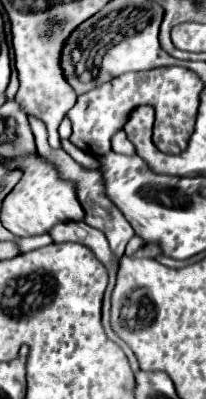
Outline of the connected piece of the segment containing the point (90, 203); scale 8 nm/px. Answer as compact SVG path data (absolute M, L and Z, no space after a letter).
M32 115L28 117L28 121L30 121L30 129L32 129L34 137L36 137L38 155L42 155L48 163L52 163L52 165L56 167L58 175L64 177L64 181L74 183L76 197L78 197L80 205L82 205L84 211L86 211L86 219L84 219L84 223L90 225L90 227L96 227L98 231L102 231L102 233L106 235L106 239L108 239L108 243L110 243L110 249L112 249L116 255L124 255L124 247L126 247L126 243L130 241L130 237L134 235L134 231L132 231L130 223L124 219L124 215L118 213L118 207L106 197L106 193L104 193L104 179L102 179L102 173L100 173L100 171L90 171L90 169L80 167L80 165L78 165L78 163L76 163L66 151L62 151L62 149L52 149L52 147L48 145L48 141L46 141L46 127L42 125L42 121L40 121L38 117L32 117Z

